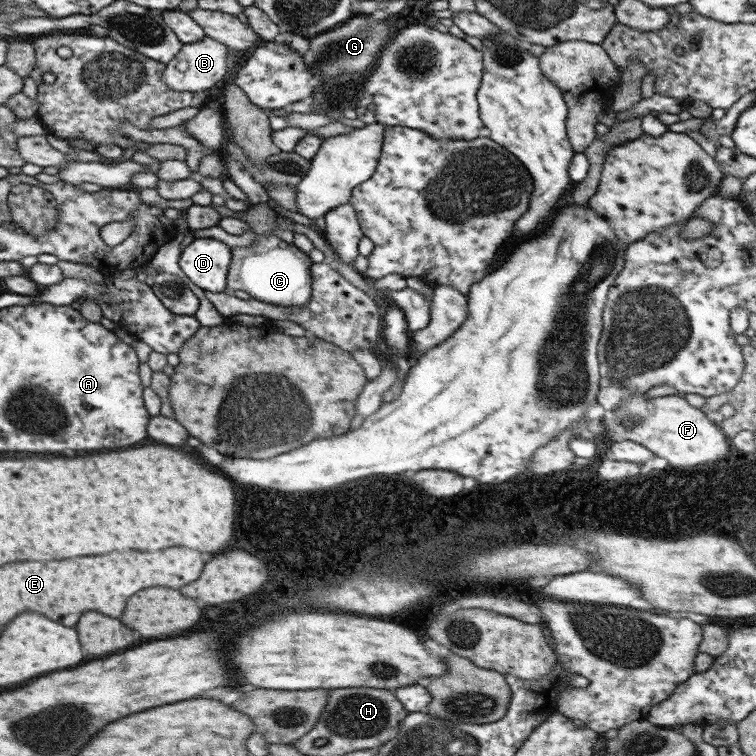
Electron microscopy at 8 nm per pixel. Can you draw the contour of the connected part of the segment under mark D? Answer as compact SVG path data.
M193 238L180 252L178 265L188 282L202 291L228 292L225 287L231 251L224 242Z

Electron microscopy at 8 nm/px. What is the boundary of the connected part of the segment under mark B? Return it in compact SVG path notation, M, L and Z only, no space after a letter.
M203 36L197 42L182 44L179 52L166 62L160 80L168 88L177 92L199 92L213 88L227 72L227 52L231 52L223 44Z

